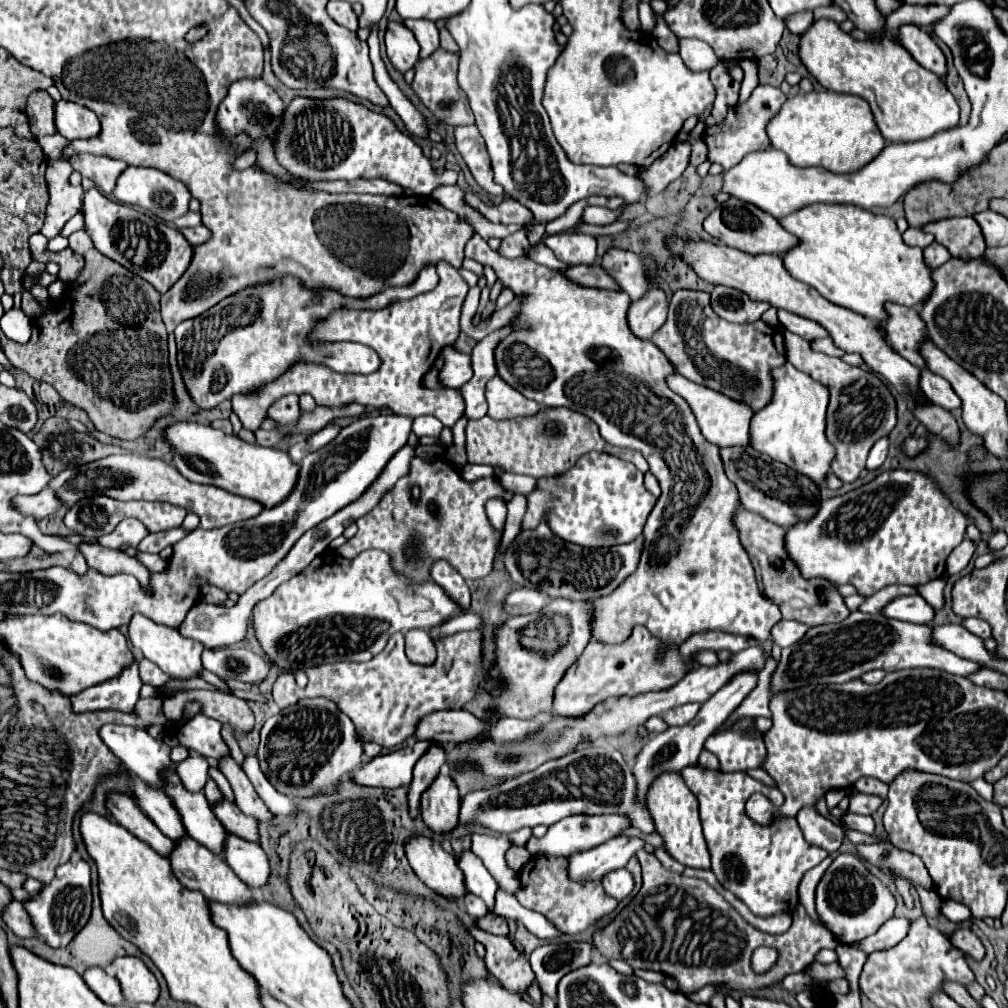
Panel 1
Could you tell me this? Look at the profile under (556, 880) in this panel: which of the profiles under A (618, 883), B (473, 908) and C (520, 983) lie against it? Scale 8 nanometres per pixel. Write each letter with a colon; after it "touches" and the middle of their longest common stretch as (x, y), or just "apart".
A: touches (606, 892)
B: apart
C: apart

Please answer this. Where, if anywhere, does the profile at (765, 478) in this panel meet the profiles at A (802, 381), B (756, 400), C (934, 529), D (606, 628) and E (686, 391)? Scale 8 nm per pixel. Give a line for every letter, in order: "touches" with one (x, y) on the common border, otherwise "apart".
A: touches (785, 464)
B: apart
C: touches (805, 519)
D: touches (728, 478)
E: touches (735, 445)

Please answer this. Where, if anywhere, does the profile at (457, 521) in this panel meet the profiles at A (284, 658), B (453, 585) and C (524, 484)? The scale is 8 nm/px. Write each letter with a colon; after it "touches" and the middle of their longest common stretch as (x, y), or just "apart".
A: touches (391, 562)
B: touches (451, 564)
C: touches (505, 487)

